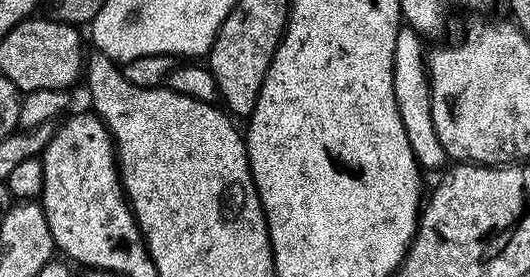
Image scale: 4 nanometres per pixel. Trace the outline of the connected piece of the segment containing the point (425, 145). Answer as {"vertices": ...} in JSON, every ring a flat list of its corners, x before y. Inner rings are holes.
{"vertices":[[403,26,397,31,393,55,393,85,395,86,395,102,399,106,399,118,403,118,403,130,407,130,411,150,422,169,429,170,446,162,447,155,440,144,439,136,435,132,435,123,432,121,427,52,421,49,421,44,423,44,422,37,418,36,412,28]]}

